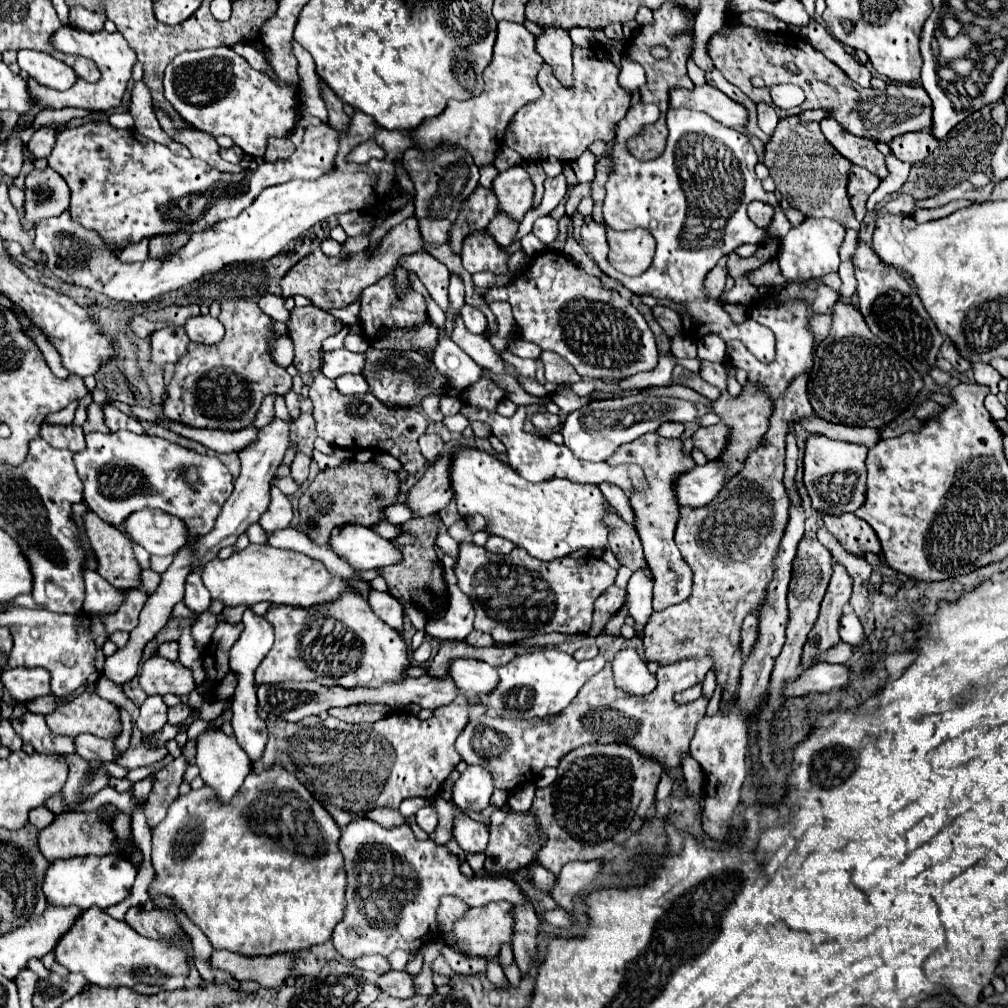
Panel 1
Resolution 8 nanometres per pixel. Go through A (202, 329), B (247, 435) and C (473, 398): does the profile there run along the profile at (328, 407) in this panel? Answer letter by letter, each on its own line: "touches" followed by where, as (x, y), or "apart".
A: apart
B: apart
C: apart

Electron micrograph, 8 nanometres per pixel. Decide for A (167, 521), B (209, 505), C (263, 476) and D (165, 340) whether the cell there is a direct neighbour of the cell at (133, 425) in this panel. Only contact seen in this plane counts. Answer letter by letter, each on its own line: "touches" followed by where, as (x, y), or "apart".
A: apart
B: touches (128, 430)
C: apart
D: apart

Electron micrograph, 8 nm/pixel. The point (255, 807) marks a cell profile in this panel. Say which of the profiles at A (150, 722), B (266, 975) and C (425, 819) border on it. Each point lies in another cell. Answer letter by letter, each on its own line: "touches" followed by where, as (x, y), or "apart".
A: apart
B: touches (253, 956)
C: apart

